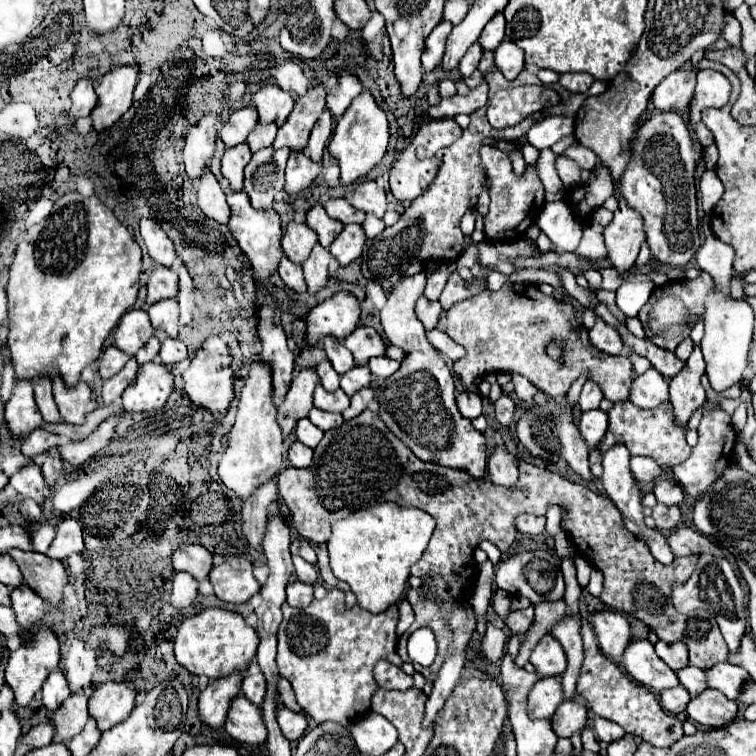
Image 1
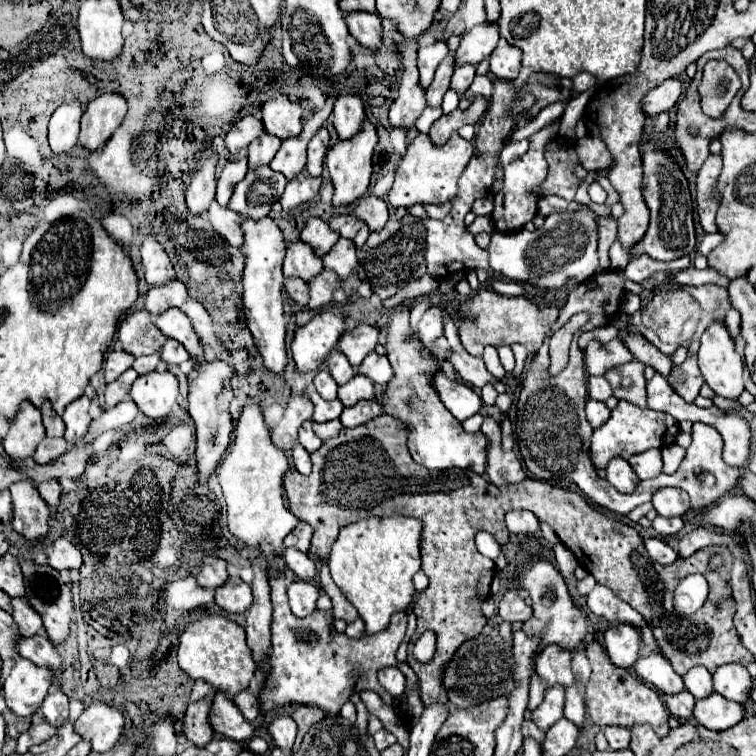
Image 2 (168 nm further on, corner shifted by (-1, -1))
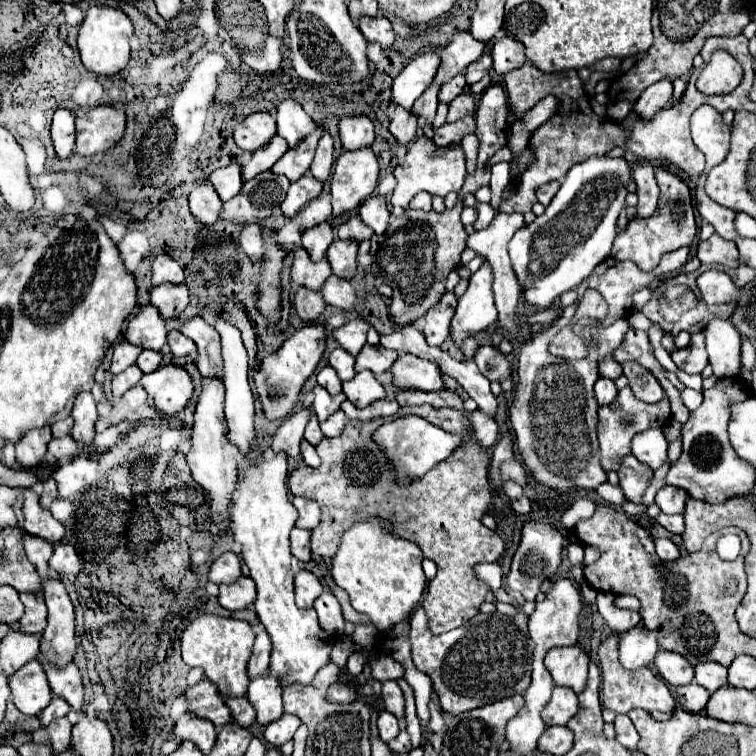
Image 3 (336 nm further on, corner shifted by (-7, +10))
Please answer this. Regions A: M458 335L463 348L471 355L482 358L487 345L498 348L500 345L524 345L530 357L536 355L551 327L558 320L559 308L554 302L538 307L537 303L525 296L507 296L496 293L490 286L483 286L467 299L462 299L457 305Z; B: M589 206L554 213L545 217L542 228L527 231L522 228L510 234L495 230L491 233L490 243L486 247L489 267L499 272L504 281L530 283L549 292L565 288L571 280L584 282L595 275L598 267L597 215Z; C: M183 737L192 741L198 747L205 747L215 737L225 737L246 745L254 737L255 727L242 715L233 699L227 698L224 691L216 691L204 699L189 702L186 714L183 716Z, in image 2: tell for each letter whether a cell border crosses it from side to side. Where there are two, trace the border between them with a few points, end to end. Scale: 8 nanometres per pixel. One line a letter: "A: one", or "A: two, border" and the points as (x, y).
A: one
B: one
C: two, border (213, 695), (208, 719), (209, 725), (217, 735)

